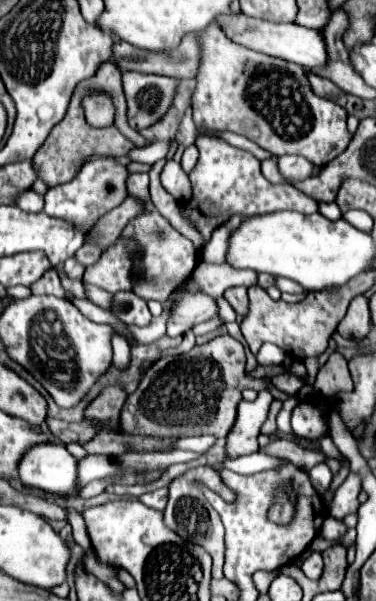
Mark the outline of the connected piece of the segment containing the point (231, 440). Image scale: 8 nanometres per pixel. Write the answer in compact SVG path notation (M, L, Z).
M260 391L254 401L240 401L236 423L232 427L232 433L226 437L226 459L248 455L252 449L256 449L256 439L260 435L262 423L268 417L272 399L274 397L268 391Z

